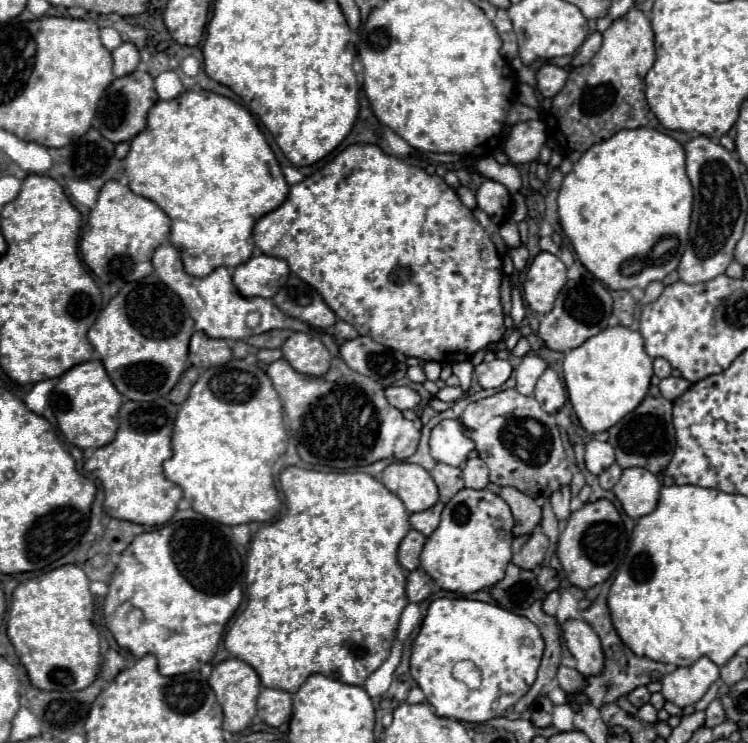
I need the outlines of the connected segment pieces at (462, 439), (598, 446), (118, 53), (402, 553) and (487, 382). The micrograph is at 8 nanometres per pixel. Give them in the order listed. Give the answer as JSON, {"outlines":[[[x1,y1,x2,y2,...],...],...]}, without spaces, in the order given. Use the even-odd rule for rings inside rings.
{"outlines":[[[442,420,432,428,430,452,436,462,460,466,474,450,474,440,464,434,460,420]],[[590,440,586,444,586,456,584,458,586,458,586,468,596,476,614,464,612,446,608,442,600,442,600,440]],[[124,42,122,46,118,46,112,52,112,58,114,58,114,74,116,76,126,76,126,74,134,72,136,66,138,66,138,62,140,62,136,46,128,44,128,42]],[[410,530,404,540,400,542,400,548,398,548,398,562,406,568,406,570,416,570,418,564,420,564,420,552,426,544,426,536,420,534,418,530]],[[492,360,482,362,476,366,476,378,482,388,500,388,512,372,512,366,508,360]]]}

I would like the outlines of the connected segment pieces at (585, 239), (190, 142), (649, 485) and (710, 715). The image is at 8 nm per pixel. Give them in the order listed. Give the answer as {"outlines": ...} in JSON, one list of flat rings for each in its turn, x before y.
{"outlines":[[[634,128,634,130,620,130,612,138,608,138,602,144,594,144,590,150,582,154,582,158,574,164,572,172,564,176,564,182,560,186,560,196,558,196,558,216,564,234,568,236,570,244,574,246,578,260,590,270,598,280,608,284,612,290,630,290,630,288,646,288,654,280,664,280,672,270,678,268,680,256,684,254,684,248,688,244,688,228,690,228,690,214,692,214,692,184,686,176,684,168,684,146,676,142,672,136,662,134,654,128]],[[188,90,184,92,182,96,174,98,174,100,158,100,150,112,148,112,148,126,146,130,142,130,132,142,130,142,130,152,128,156,124,158,124,170,126,170,126,176,130,180,130,190,156,202,172,220,172,232,170,232,170,242,182,252,182,262,184,262,184,268,188,274,192,276,208,276,212,270,220,268,220,266,226,266,226,268,234,268,242,262,246,262,250,256,252,256,252,250,254,250,254,240,252,240,252,228,256,224,258,218,262,218,264,214,276,210,288,196,288,184,284,180,284,174,276,162,276,156,274,152,270,150,266,138,262,136,256,120,252,118,252,114,238,106,234,100,226,98,226,96,220,96,220,94,214,94,214,92,206,92,206,90]],[[626,468,612,492,622,502,624,512,638,520,656,508,660,496,660,478,646,468]],[[712,700,710,706,706,708,706,726,716,726,716,724,722,724,726,720,726,712,722,708,722,702,720,700]]]}

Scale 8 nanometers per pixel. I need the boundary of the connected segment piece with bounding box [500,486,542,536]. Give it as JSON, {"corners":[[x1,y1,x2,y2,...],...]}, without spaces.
{"corners":[[506,486,502,488,500,496,508,502,508,506,512,508,512,514,514,514,514,536,522,536,522,534,530,534,538,524,540,524,540,518,542,518,542,508,534,502,534,498,530,498,528,494,512,488,512,486]]}

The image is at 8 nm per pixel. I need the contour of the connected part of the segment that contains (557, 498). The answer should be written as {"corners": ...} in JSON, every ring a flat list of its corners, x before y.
{"corners":[[564,486,560,490,556,490,552,496,550,496,550,504,552,504,552,510,558,518,560,524,564,524,570,516,570,488]]}

